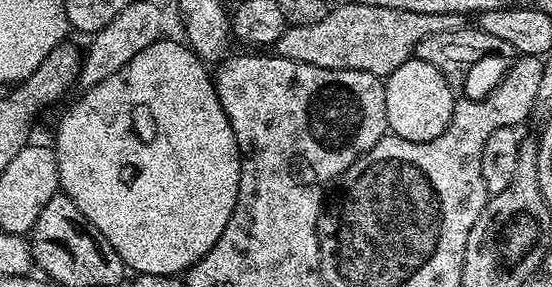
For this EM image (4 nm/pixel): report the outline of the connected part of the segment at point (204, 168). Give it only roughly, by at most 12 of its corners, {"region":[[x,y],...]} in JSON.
{"region":[[145,45],[77,97],[59,179],[124,261],[186,270],[241,152],[202,55]]}

